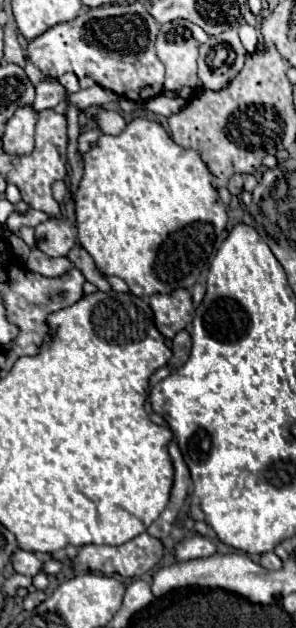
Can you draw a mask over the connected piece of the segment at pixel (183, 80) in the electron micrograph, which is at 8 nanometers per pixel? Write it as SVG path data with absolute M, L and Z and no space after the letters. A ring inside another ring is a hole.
M188 20L162 24L156 38L156 54L166 66L166 90L180 90L184 86L198 86L196 60L198 48L208 40L200 26Z

